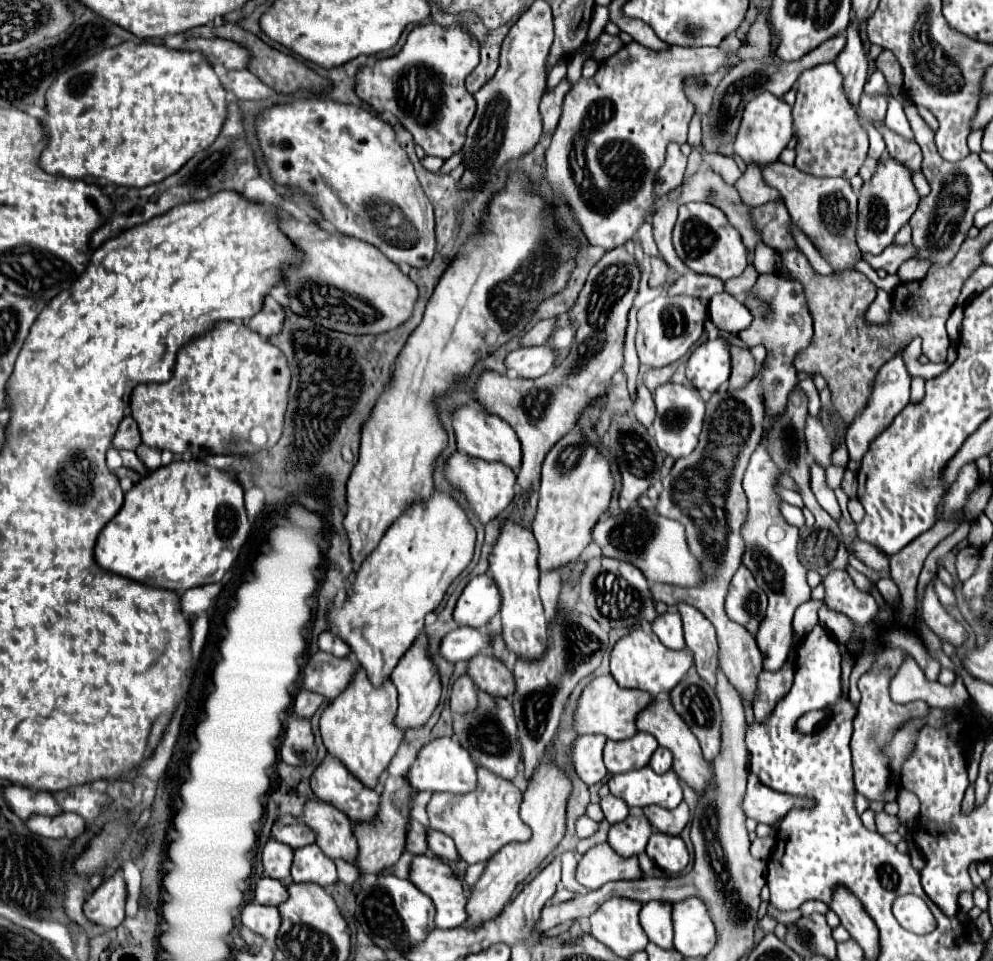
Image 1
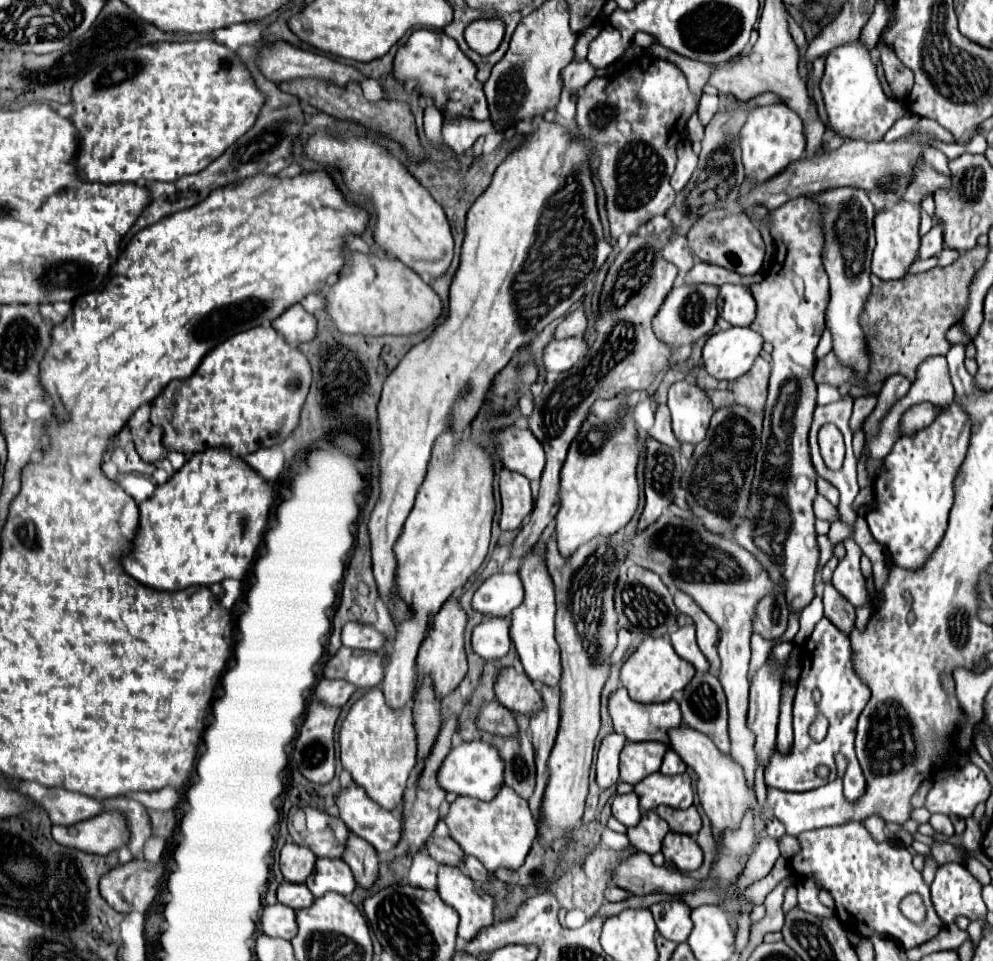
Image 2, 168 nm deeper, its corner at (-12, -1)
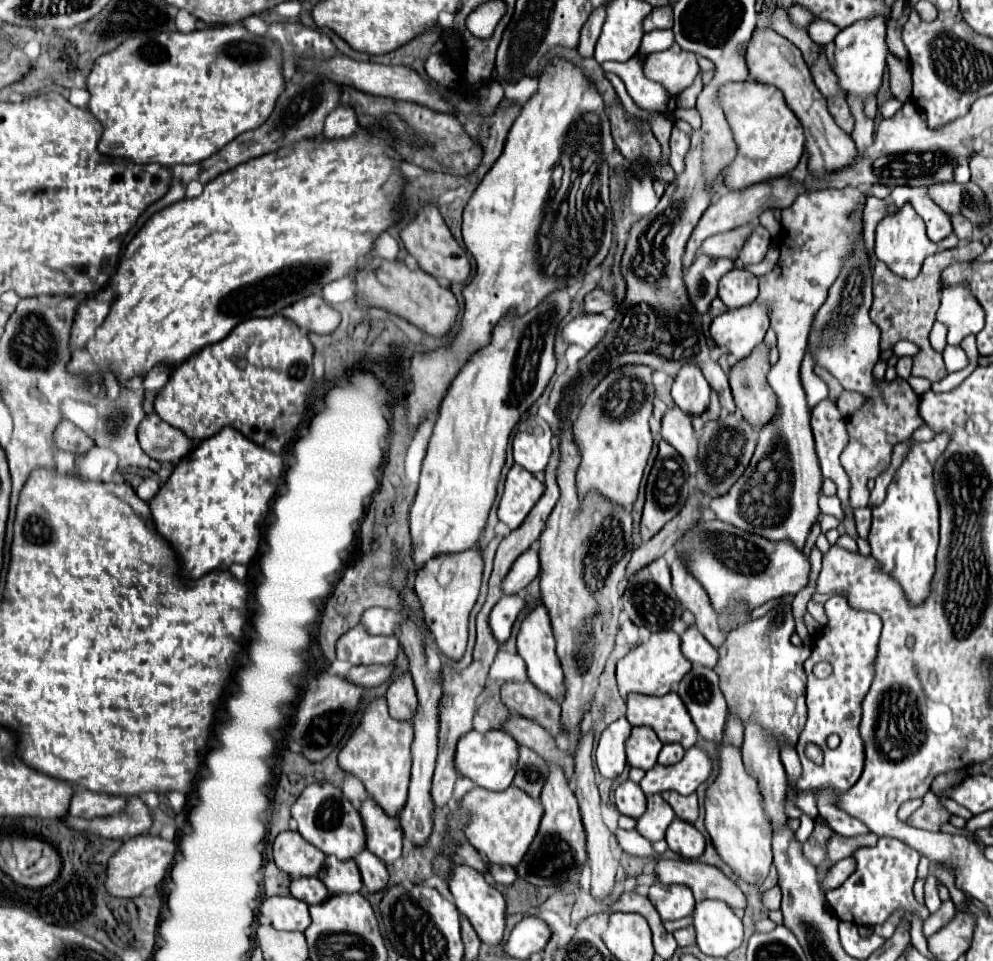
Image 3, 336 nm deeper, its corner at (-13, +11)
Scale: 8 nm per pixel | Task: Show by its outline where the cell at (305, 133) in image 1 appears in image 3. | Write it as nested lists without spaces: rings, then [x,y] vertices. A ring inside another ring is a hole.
[[[432,204],[424,206],[418,212],[418,216],[400,232],[400,238],[402,238],[408,254],[414,256],[418,266],[424,272],[428,272],[430,276],[434,276],[434,278],[438,278],[440,282],[446,282],[446,284],[456,284],[456,282],[466,282],[468,280],[470,260],[468,260],[466,252],[458,246],[454,236],[450,234],[450,230],[444,224],[436,206],[432,206]]]

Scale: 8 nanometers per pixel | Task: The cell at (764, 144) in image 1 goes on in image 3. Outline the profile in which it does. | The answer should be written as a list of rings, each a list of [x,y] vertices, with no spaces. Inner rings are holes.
[[[752,80],[724,84],[720,86],[718,104],[726,114],[738,148],[736,158],[722,170],[722,180],[728,190],[740,190],[760,180],[786,176],[796,168],[804,150],[804,130],[776,86],[756,84]]]

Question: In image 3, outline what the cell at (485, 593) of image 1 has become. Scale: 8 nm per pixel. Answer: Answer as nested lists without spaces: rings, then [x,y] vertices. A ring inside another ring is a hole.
[[[528,548],[510,568],[508,576],[502,582],[502,590],[504,594],[518,594],[520,590],[524,590],[536,576],[540,574],[540,560],[538,560],[538,552]]]

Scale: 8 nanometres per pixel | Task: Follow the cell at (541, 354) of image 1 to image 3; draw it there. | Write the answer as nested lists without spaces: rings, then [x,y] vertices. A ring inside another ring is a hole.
[[[584,314],[576,320],[568,322],[562,330],[566,342],[580,344],[586,350],[592,350],[608,332],[608,326],[612,322],[612,314]]]

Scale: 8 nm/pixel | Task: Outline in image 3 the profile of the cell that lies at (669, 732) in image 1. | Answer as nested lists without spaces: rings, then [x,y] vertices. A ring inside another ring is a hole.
[[[722,746],[720,776],[706,790],[706,830],[720,858],[732,872],[748,884],[762,884],[772,866],[772,828],[760,804],[756,780],[750,778],[742,764],[742,754],[732,746]]]

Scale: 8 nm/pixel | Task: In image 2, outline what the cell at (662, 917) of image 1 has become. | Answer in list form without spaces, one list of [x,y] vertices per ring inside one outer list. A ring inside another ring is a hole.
[[[677,900],[659,902],[659,904],[653,904],[649,910],[653,912],[657,930],[663,938],[673,940],[677,944],[687,942],[687,938],[691,934],[691,928],[693,928],[693,922],[689,918],[691,908],[687,904],[677,902]]]

